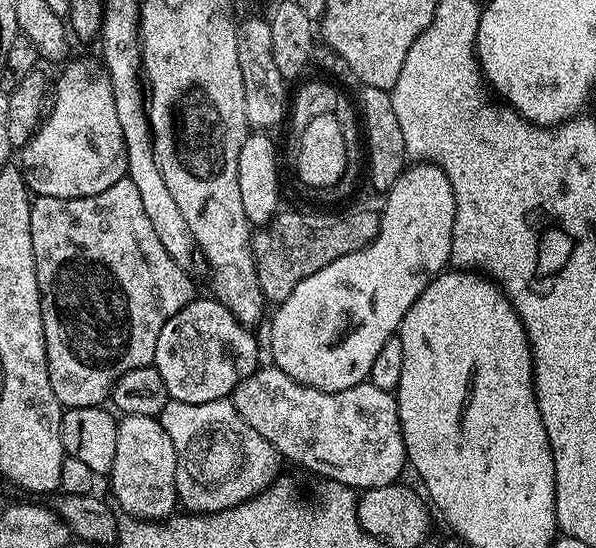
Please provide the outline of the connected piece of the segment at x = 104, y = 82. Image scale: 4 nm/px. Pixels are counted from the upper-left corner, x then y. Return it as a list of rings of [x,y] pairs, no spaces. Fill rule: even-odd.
[[[84,60],[67,64],[63,65],[64,73],[56,84],[54,80],[54,95],[46,119],[18,152],[18,167],[33,197],[69,200],[102,194],[102,190],[110,190],[114,182],[125,179],[128,171],[122,126],[115,114],[109,81]]]

